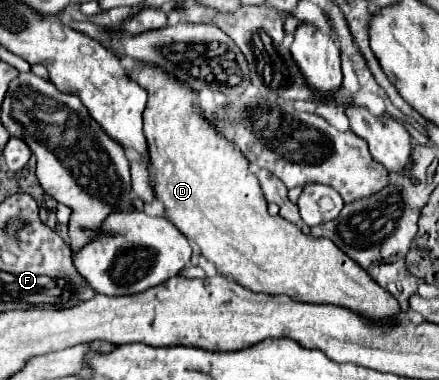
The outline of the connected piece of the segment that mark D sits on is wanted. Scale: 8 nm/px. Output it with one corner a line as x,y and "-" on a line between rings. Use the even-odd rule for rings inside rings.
144,65
130,75
148,91
144,135
150,149
148,169
154,175
154,193
164,203
170,221
216,265
218,273
232,275
250,291
352,307
364,315
398,315
400,307
394,297
330,239
308,237
294,223
268,213
250,163
206,121
192,89
168,73

